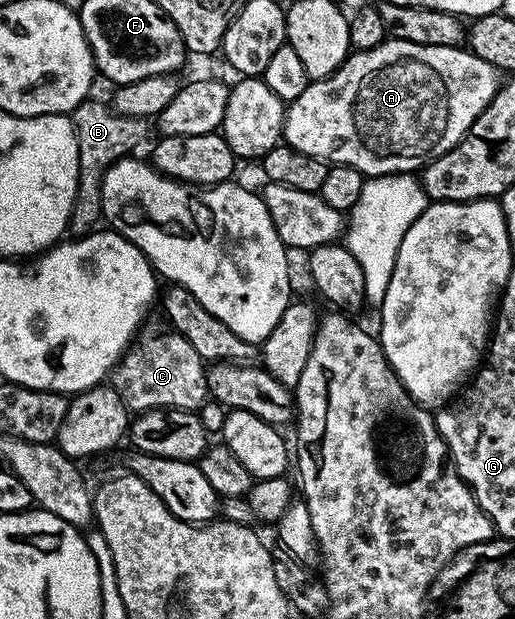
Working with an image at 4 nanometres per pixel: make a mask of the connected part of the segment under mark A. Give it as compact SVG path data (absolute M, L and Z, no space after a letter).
M387 37L386 41L372 47L371 50L351 53L331 78L311 81L310 85L304 88L304 92L300 92L297 100L286 106L286 123L282 129L282 136L287 146L296 148L308 156L316 156L321 162L327 164L351 166L359 170L363 176L418 172L425 168L432 159L444 156L458 144L458 141L470 130L470 125L480 116L480 112L484 112L486 105L498 93L499 85L499 71L495 70L492 64L480 60L469 49L462 46L429 46L428 44L416 44L412 40L396 40Z

